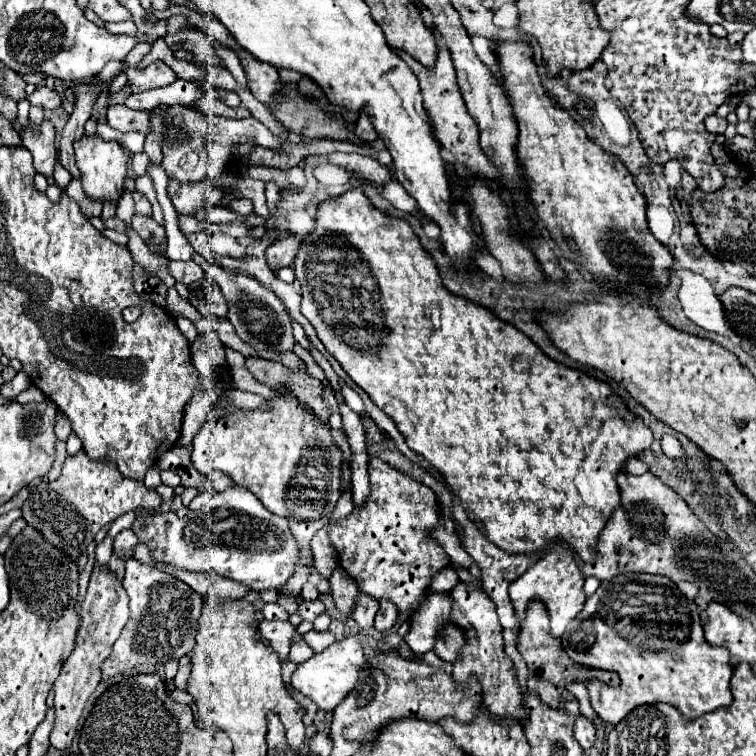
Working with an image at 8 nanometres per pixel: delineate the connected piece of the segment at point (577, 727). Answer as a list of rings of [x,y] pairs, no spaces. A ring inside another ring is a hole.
[[[578,716],[576,724],[574,724],[574,738],[578,740],[578,744],[582,748],[592,748],[594,742],[596,742],[596,728],[594,728],[594,724],[588,718]]]

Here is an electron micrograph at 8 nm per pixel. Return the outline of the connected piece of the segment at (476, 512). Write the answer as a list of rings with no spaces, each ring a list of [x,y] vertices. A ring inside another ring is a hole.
[[[350,188],[342,196],[336,196],[336,198],[330,198],[330,200],[324,200],[318,204],[316,226],[308,236],[304,236],[292,268],[294,268],[296,280],[302,286],[302,310],[300,312],[314,326],[322,344],[342,364],[344,372],[364,392],[368,392],[372,402],[380,410],[384,410],[388,416],[394,418],[398,430],[402,432],[402,436],[406,436],[406,444],[414,452],[422,454],[444,476],[448,486],[460,498],[464,510],[468,510],[482,524],[484,536],[490,542],[494,542],[498,548],[502,548],[510,554],[524,554],[524,552],[542,550],[552,538],[558,536],[560,540],[568,542],[584,562],[592,562],[596,558],[598,534],[606,526],[606,520],[612,516],[614,508],[620,504],[616,476],[624,468],[624,462],[630,456],[636,456],[638,452],[646,450],[652,444],[650,428],[644,424],[644,420],[640,416],[636,416],[628,410],[626,402],[610,388],[610,384],[600,382],[600,388],[598,388],[598,380],[590,378],[588,374],[584,374],[580,370],[572,370],[560,362],[554,362],[526,334],[516,330],[512,324],[502,322],[488,308],[452,294],[442,284],[432,256],[422,248],[422,244],[420,244],[418,236],[412,232],[410,224],[406,220],[398,220],[398,218],[390,218],[390,216],[382,214],[364,196],[364,192],[360,188]],[[516,354],[522,354],[522,362],[530,364],[524,372],[512,370]]]

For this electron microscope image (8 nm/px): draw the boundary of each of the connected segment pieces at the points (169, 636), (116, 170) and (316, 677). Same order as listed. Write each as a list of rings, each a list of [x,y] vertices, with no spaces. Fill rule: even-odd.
[[[134,558],[126,562],[124,588],[130,598],[130,618],[120,638],[114,642],[110,656],[102,664],[104,680],[114,674],[128,672],[140,664],[166,664],[168,660],[178,660],[180,656],[190,654],[194,648],[194,636],[198,632],[198,616],[202,614],[202,596],[198,592],[174,576],[140,564]]]
[[[100,134],[92,136],[82,136],[80,140],[74,140],[74,152],[76,152],[76,166],[80,170],[80,180],[84,192],[92,200],[110,200],[118,202],[122,196],[122,184],[128,172],[128,152],[118,144],[118,142],[108,142]]]
[[[348,636],[340,642],[330,644],[326,650],[314,654],[304,664],[298,664],[296,672],[292,674],[292,688],[312,698],[318,704],[318,708],[332,712],[346,698],[346,692],[350,692],[356,684],[362,664],[366,664],[366,658],[360,648],[360,642],[356,636]]]

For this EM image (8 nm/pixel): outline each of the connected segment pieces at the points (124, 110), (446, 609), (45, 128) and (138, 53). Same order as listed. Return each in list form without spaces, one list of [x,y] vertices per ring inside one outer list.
[[[114,104],[108,108],[108,124],[120,132],[150,132],[150,118],[154,110],[132,110],[124,104]]]
[[[430,594],[424,604],[420,604],[410,614],[410,630],[404,640],[416,654],[424,654],[434,648],[436,636],[446,626],[446,616],[450,614],[450,600],[446,594]]]
[[[44,120],[42,124],[32,124],[28,128],[20,130],[22,146],[30,150],[34,156],[34,168],[42,176],[52,176],[54,164],[58,160],[56,146],[54,146],[54,124],[50,120]]]
[[[138,44],[138,46],[126,56],[126,60],[122,60],[122,70],[126,70],[128,66],[136,66],[136,64],[148,54],[148,50],[150,50],[148,44]]]

